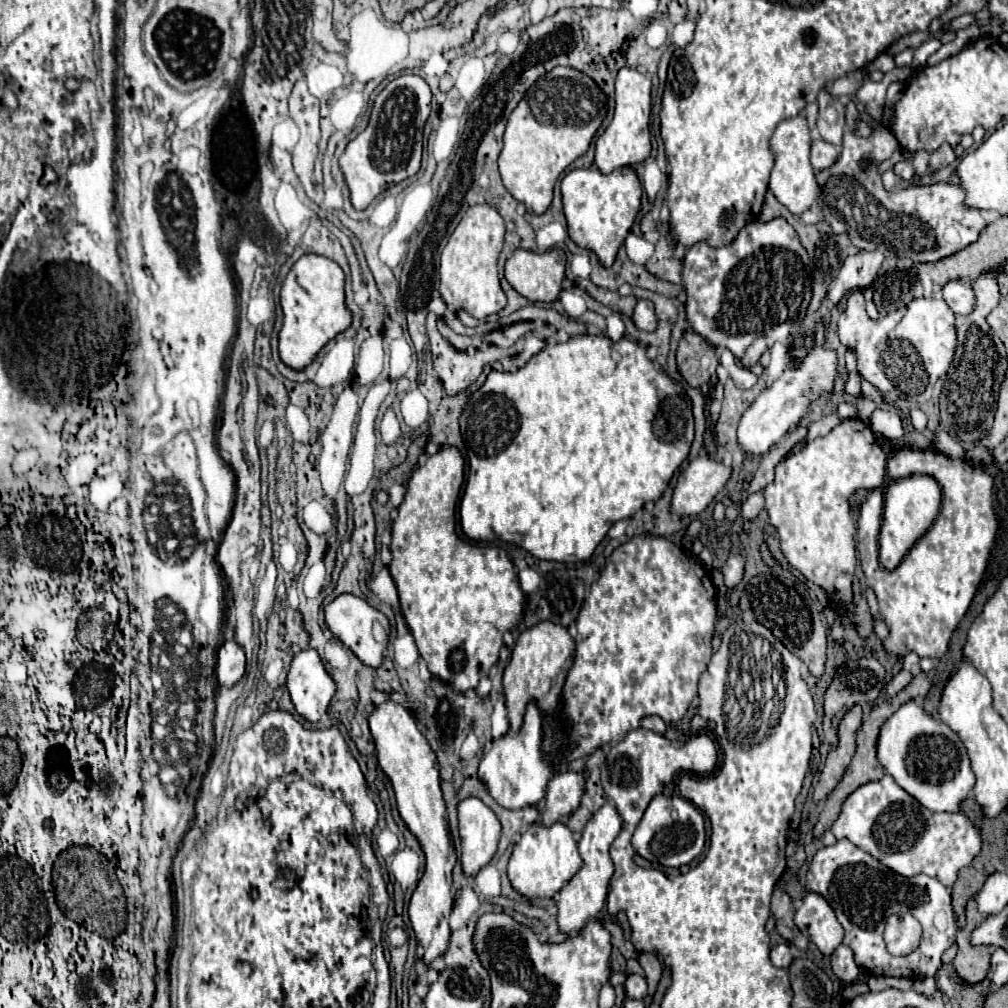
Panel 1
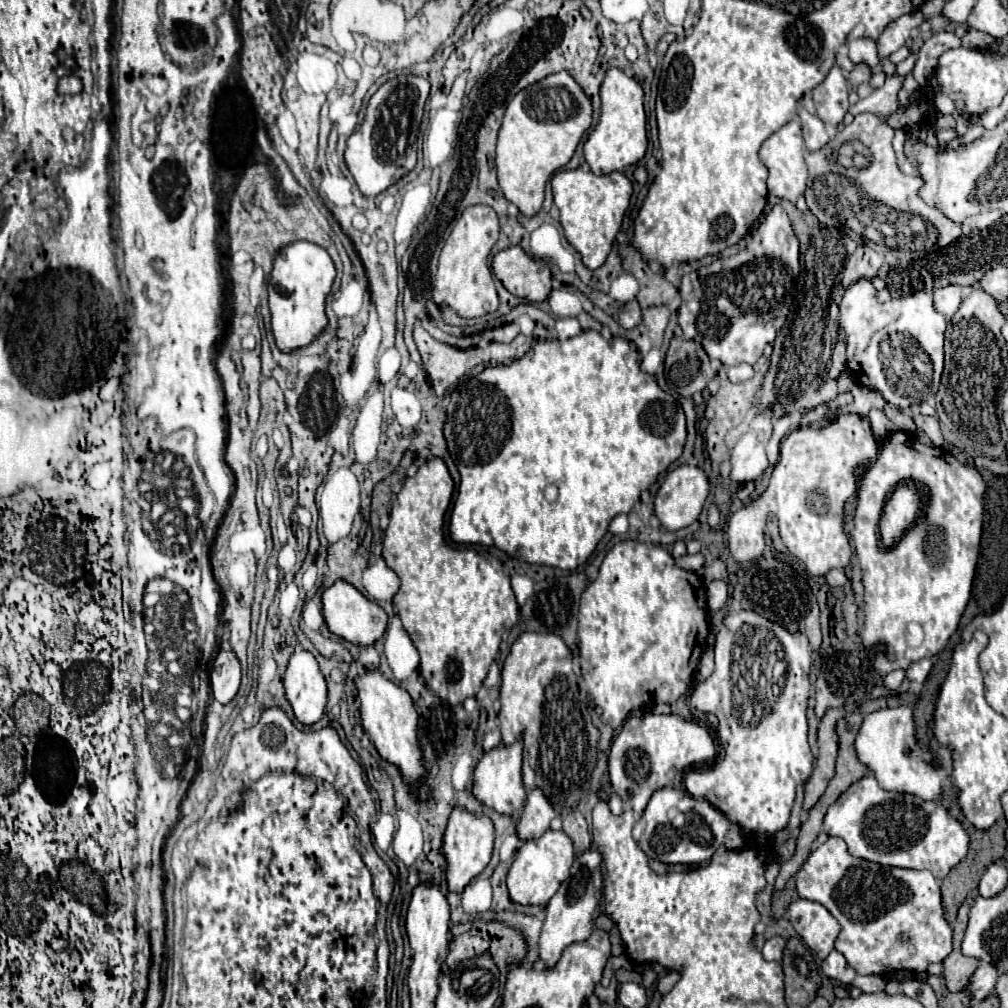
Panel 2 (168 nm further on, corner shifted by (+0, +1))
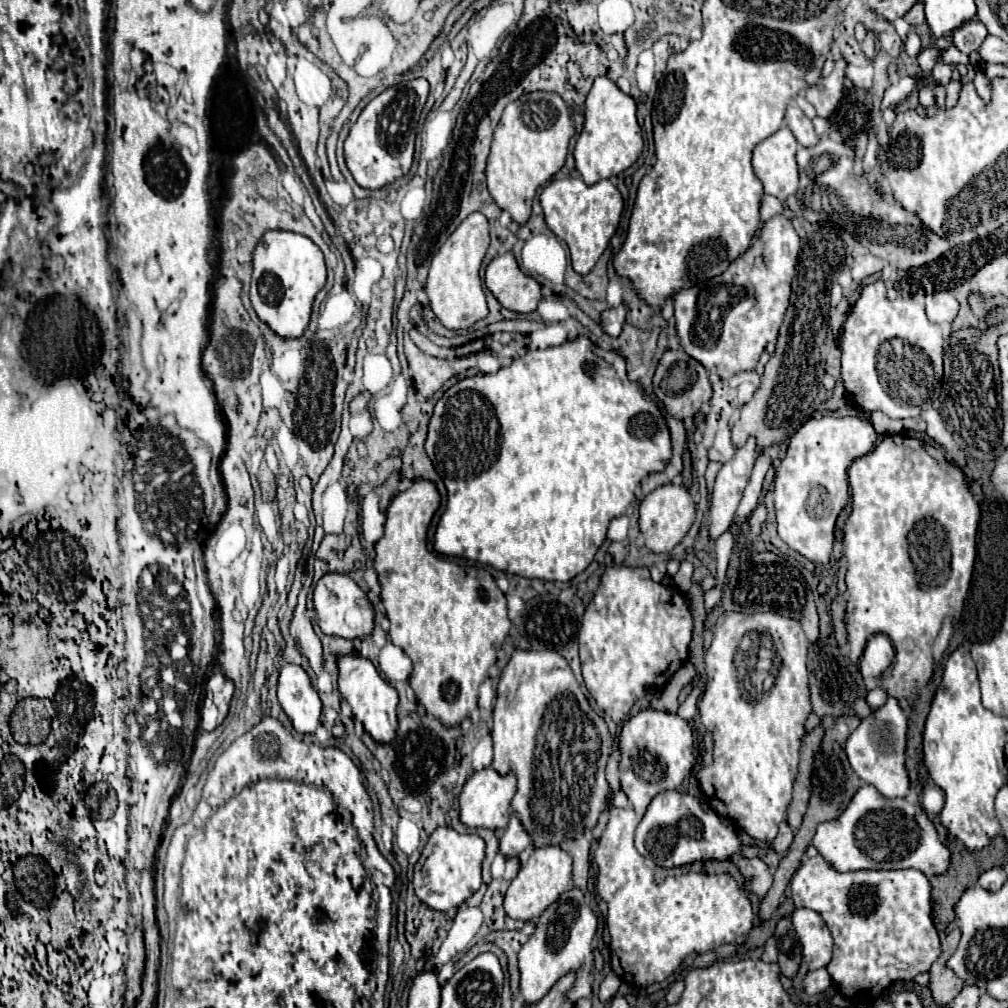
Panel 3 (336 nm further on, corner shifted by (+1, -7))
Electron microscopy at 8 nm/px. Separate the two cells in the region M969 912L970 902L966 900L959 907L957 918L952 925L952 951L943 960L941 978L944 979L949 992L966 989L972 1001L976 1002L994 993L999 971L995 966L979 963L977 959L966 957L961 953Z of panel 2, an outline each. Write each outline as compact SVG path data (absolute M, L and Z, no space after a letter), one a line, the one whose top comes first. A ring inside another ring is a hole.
M969 900L959 907L957 918L952 925L952 951L943 960L942 977L949 992L959 992L966 989L975 969L980 965L975 958L966 957L961 953L962 938L964 938L968 915L970 912Z
M986 963L978 965L969 980L968 987L966 987L973 1002L981 1001L994 993L999 978L998 973L999 971L995 966Z

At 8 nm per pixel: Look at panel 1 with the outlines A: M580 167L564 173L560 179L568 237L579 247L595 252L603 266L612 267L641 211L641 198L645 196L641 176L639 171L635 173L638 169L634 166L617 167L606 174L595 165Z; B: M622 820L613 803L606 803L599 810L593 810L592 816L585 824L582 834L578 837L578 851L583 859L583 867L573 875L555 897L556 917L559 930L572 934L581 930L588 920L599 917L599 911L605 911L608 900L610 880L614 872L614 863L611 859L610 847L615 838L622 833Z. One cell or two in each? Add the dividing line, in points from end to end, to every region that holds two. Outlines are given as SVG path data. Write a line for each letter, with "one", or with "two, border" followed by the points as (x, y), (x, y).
A: one
B: one

